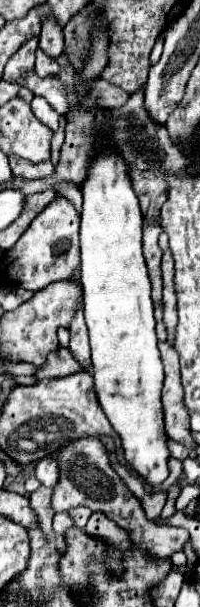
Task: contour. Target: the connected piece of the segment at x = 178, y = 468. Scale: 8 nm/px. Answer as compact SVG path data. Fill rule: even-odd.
M170 458L170 476L168 476L168 480L164 482L164 484L160 484L158 488L162 490L162 492L166 492L176 480L178 480L178 476L182 474L182 462L180 460L176 460L176 458Z

